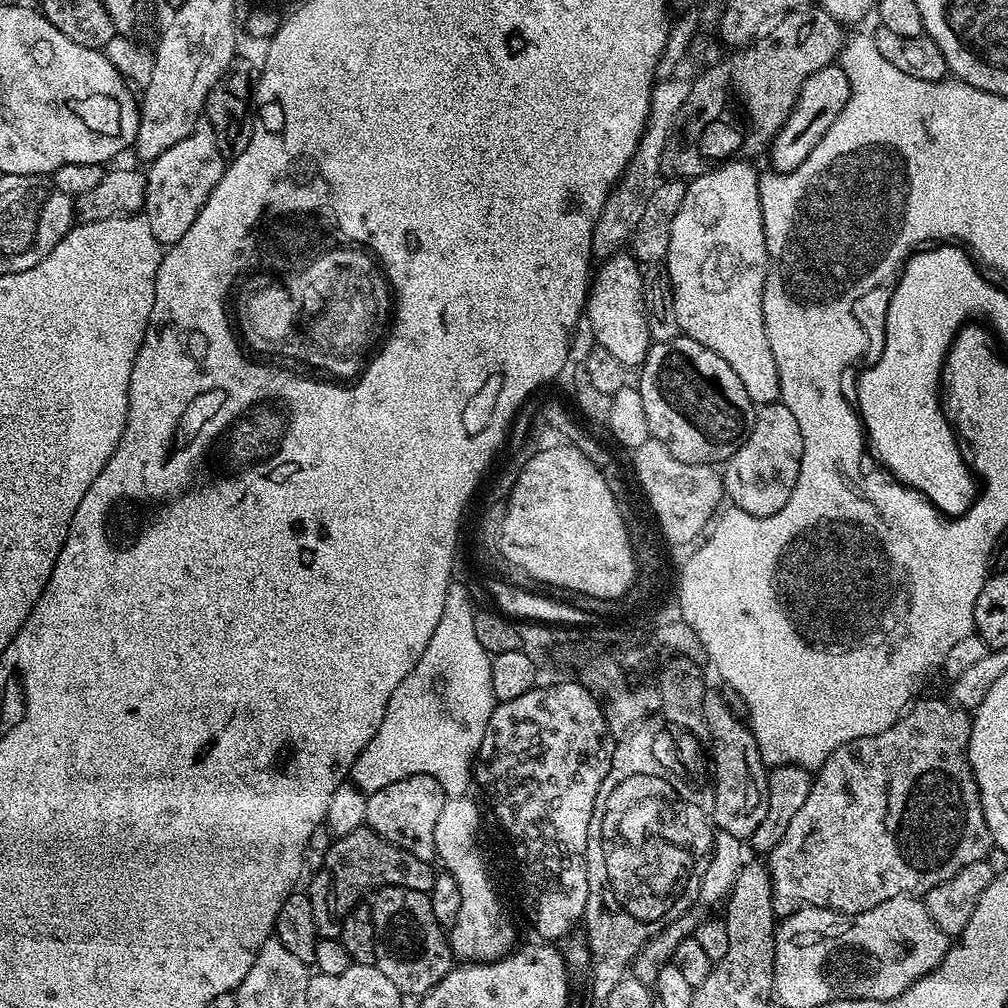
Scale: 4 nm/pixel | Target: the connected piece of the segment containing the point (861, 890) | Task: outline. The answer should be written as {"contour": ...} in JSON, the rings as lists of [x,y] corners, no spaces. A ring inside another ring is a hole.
{"contour":[[[917,699],[901,715],[899,720],[896,720],[889,728],[882,730],[878,734],[870,734],[869,736],[859,736],[850,742],[846,742],[842,746],[838,746],[838,750],[834,750],[834,754],[830,754],[830,758],[826,758],[824,765],[813,775],[812,785],[810,786],[810,794],[806,794],[806,802],[802,802],[802,810],[798,810],[798,814],[794,814],[794,819],[790,821],[790,826],[786,830],[786,834],[782,837],[782,842],[778,842],[778,846],[774,846],[774,850],[767,853],[766,867],[770,874],[770,882],[772,883],[772,909],[777,914],[777,917],[783,918],[792,916],[795,912],[800,912],[803,908],[830,908],[833,912],[845,912],[848,916],[857,916],[860,912],[870,910],[874,906],[878,906],[882,902],[886,902],[890,898],[898,898],[899,896],[914,896],[917,898],[923,897],[934,886],[938,886],[942,882],[946,882],[946,878],[954,878],[954,874],[958,874],[958,870],[962,870],[966,866],[970,866],[979,860],[988,860],[990,854],[988,851],[993,851],[992,835],[984,821],[982,814],[982,806],[980,805],[980,793],[976,791],[976,779],[972,773],[972,767],[968,761],[968,743],[970,742],[970,734],[972,733],[972,716],[969,709],[958,708],[955,704],[944,700],[920,700]]]}

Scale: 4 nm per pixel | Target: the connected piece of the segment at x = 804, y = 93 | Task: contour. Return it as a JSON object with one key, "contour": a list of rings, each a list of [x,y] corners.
{"contour":[[[839,63],[826,66],[822,70],[818,70],[818,74],[812,74],[810,78],[806,78],[790,118],[784,120],[782,130],[778,130],[778,134],[772,140],[771,167],[781,173],[793,172],[798,166],[802,166],[802,162],[806,162],[810,150],[814,150],[814,146],[818,146],[818,142],[826,134],[826,130],[830,130],[830,126],[838,118],[838,114],[842,114],[849,98],[850,82],[844,71],[840,69]]]}

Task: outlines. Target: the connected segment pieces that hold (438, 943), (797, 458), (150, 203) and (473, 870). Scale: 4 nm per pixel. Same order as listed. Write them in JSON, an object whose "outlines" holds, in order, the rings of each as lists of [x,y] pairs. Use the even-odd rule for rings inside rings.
{"outlines":[[[[402,886],[375,889],[370,907],[376,935],[376,962],[378,970],[394,982],[405,997],[419,998],[454,966],[452,946],[445,929],[441,928],[434,910],[430,910],[427,895]]],[[[779,402],[759,405],[756,408],[754,426],[746,442],[742,442],[742,446],[730,459],[723,461],[724,496],[728,498],[732,496],[731,503],[746,510],[746,514],[767,514],[782,510],[782,506],[786,506],[788,495],[792,493],[796,485],[796,474],[800,470],[801,462],[802,430],[798,430],[798,422],[794,419],[794,414],[790,414],[788,407]]],[[[207,122],[197,123],[196,130],[182,138],[182,142],[174,142],[170,150],[151,160],[146,168],[148,185],[142,215],[161,246],[177,244],[182,234],[194,226],[194,218],[198,218],[206,198],[210,198],[214,186],[222,178],[225,167],[225,157],[220,155],[216,135]]],[[[448,798],[438,814],[438,826],[434,826],[436,855],[443,871],[449,872],[458,882],[462,896],[493,896],[498,885],[488,873],[488,864],[484,861],[484,852],[480,849],[480,812],[469,798]]]]}

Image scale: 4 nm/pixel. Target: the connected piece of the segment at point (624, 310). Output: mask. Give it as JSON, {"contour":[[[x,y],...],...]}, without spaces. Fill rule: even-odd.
{"contour":[[[621,250],[609,260],[603,261],[599,268],[588,290],[586,324],[588,320],[588,328],[596,339],[593,341],[599,347],[610,350],[610,354],[614,354],[614,358],[618,358],[618,362],[622,362],[625,368],[639,369],[654,343],[644,309],[642,265],[627,251]]]}

